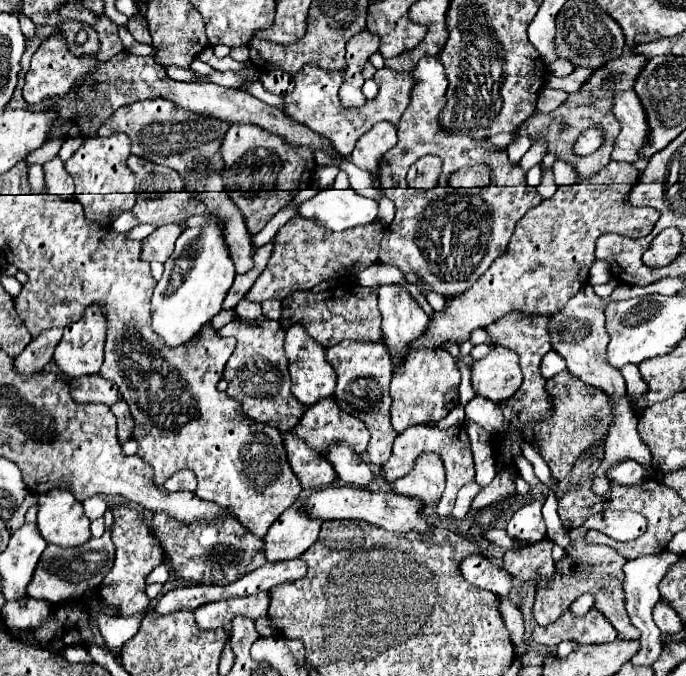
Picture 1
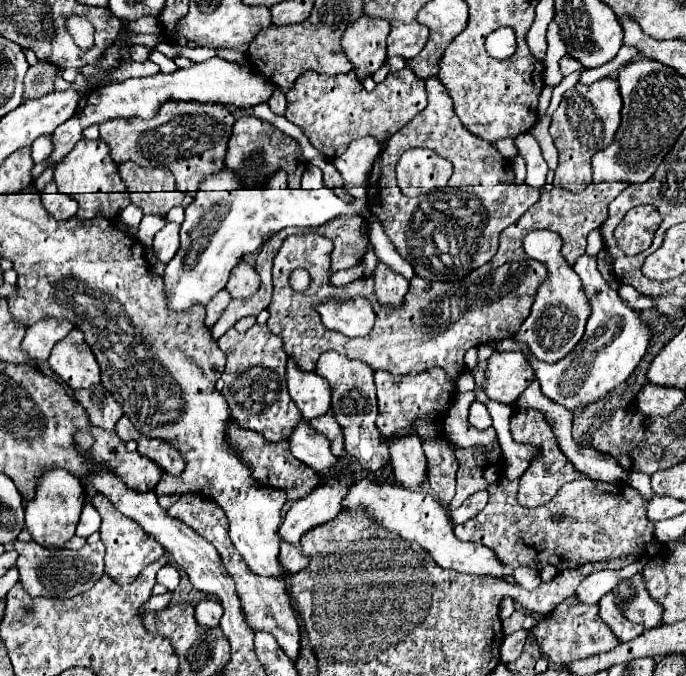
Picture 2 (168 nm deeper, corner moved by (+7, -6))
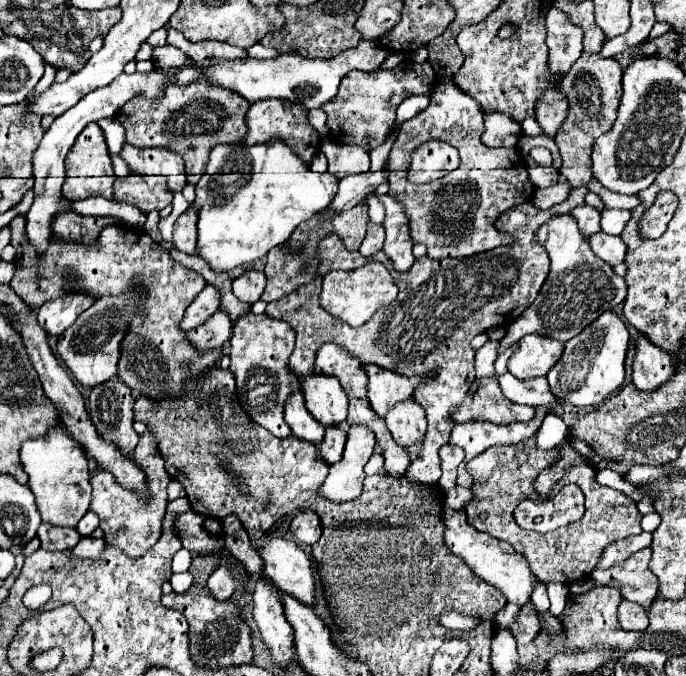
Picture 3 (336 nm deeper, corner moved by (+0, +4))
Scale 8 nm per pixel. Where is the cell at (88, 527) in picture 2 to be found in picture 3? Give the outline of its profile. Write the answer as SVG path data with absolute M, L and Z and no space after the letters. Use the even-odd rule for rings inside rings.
M89 510L89 512L81 518L81 522L77 524L77 532L79 532L81 536L89 536L97 526L99 526L99 516Z

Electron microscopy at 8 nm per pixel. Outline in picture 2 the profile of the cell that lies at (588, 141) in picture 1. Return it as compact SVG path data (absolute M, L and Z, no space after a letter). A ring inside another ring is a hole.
M610 76L600 78L590 86L576 84L574 88L564 92L562 102L552 114L550 124L550 134L554 136L556 148L560 152L560 164L554 172L552 182L556 188L576 192L576 184L592 183L590 158L592 154L606 148L614 140L614 134L620 126L620 110L622 110L622 98L618 92L618 82Z

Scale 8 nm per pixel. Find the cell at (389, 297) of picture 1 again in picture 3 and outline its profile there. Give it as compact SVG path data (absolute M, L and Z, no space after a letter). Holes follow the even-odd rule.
M389 194L379 196L379 200L385 206L385 244L383 244L383 252L387 254L387 258L391 260L393 268L397 272L409 272L409 268L413 266L415 258L411 254L413 242L409 236L409 228L407 228L407 216L403 216L403 206L397 200L391 200Z

